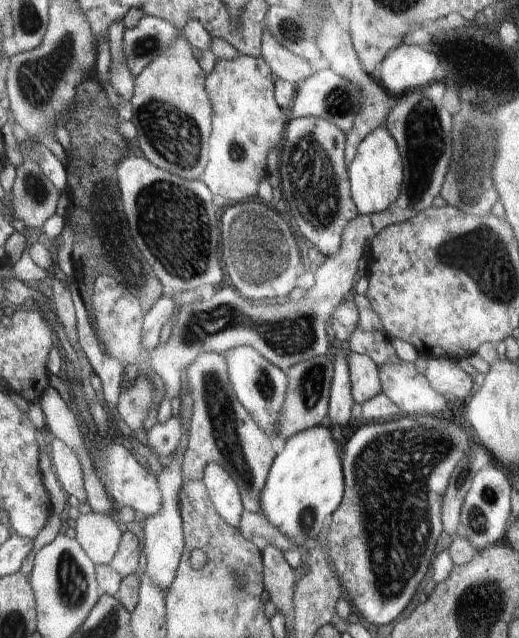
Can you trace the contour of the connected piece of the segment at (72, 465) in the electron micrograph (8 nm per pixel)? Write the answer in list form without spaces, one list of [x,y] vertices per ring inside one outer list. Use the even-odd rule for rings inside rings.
[[[63,439],[50,441],[48,450],[51,454],[54,472],[67,495],[76,496],[81,502],[87,502],[85,472],[83,464],[74,448]]]

